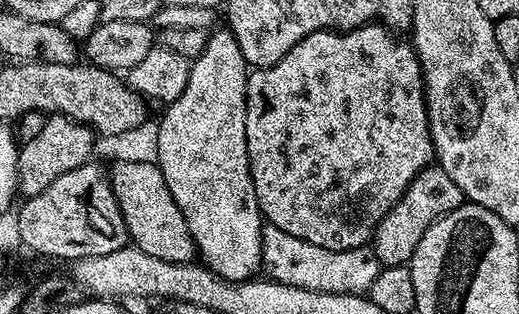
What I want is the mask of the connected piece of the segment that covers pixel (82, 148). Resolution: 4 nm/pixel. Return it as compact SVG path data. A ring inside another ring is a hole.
M65 114L49 116L46 124L42 124L38 136L34 136L34 140L19 147L17 156L19 193L25 199L38 196L38 192L50 188L50 184L58 180L58 176L84 165L93 157L92 138L94 139L94 131L91 126L81 126L80 123L67 118Z

